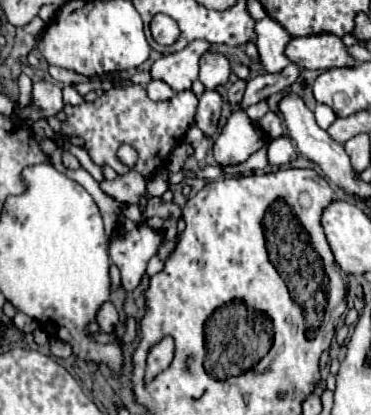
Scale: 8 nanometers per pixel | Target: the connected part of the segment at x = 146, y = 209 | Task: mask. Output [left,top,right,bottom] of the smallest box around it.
[141,198,182,230]

